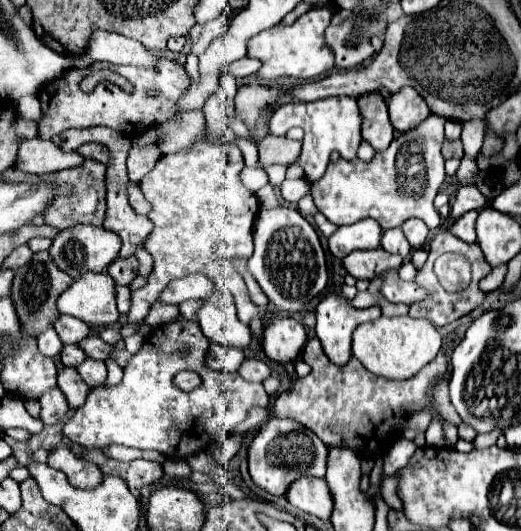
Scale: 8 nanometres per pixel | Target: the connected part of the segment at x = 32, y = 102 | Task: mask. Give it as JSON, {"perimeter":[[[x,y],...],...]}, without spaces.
{"perimeter":[[[23,95],[23,97],[17,101],[17,113],[25,115],[25,117],[31,117],[33,121],[39,121],[41,109],[39,109],[39,99],[37,99],[37,95]]]}

